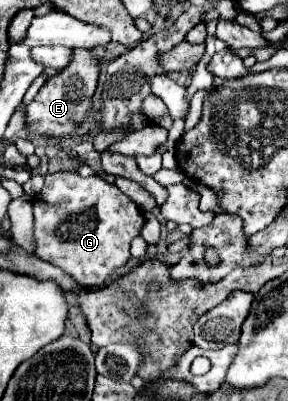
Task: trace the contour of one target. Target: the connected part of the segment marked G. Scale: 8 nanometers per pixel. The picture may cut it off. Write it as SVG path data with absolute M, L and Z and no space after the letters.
M72 171L50 173L46 175L40 199L34 199L36 255L72 275L80 287L104 285L110 275L128 261L130 241L140 235L142 227L144 215L138 205L100 175L80 177Z

